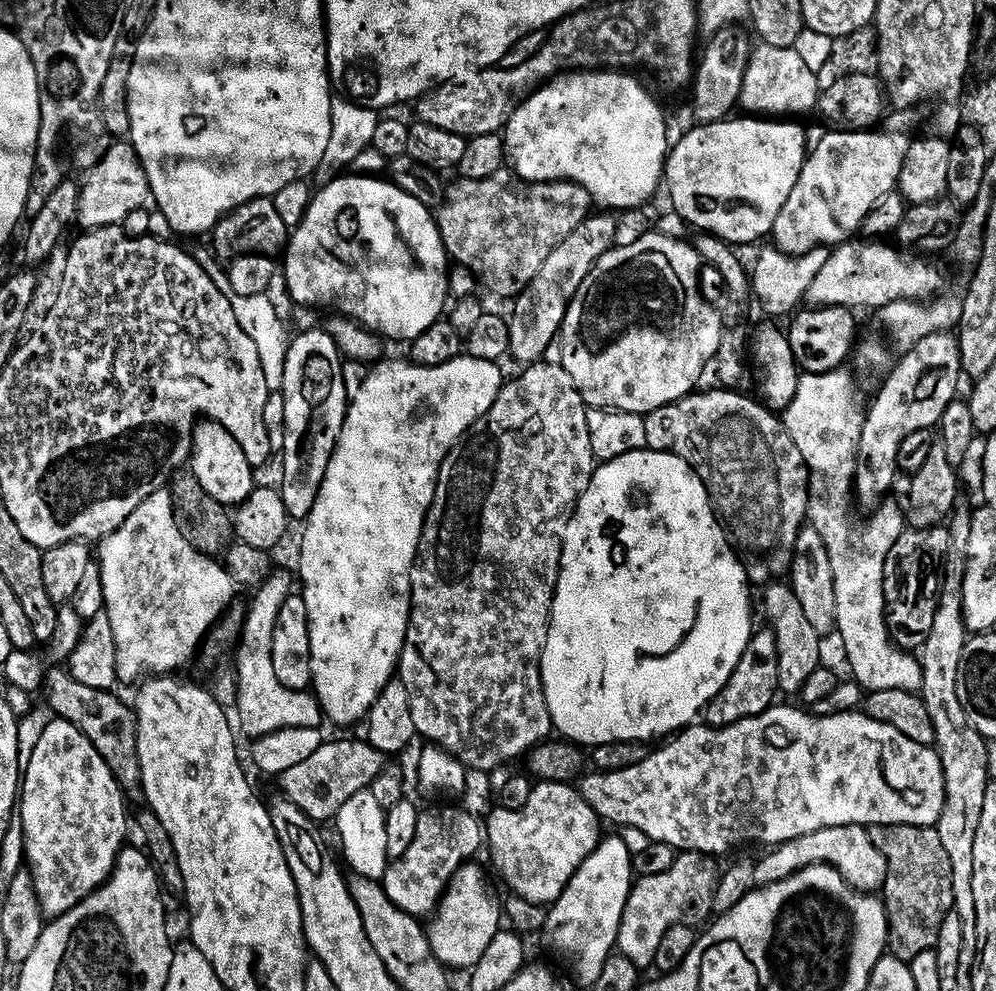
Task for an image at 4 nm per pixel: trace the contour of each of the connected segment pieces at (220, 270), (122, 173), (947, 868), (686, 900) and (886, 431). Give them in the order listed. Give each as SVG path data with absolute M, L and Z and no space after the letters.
M200 246L191 248L190 255L202 266L203 272L214 282L214 286L218 287L218 290L222 291L223 296L228 299L238 324L249 335L254 346L257 347L258 358L261 359L262 372L265 375L269 393L281 391L285 380L286 354L289 352L292 336L288 334L285 324L280 320L280 316L271 302L272 298L269 295L259 295L253 298L234 295L225 265L211 249L204 248Z
M113 143L101 161L87 173L86 178L88 181L83 181L75 219L77 225L81 224L81 229L91 230L123 225L126 214L134 214L134 210L145 207L149 203L146 170L140 165L138 154L132 149L131 143Z
M874 824L868 828L870 842L882 850L888 877L882 889L885 914L888 916L888 943L891 955L911 961L918 954L935 949L942 922L953 911L952 867L950 854L942 846L935 828L905 824Z
M682 852L666 874L639 877L633 883L618 930L616 948L619 955L641 970L651 969L656 962L662 934L675 924L691 925L692 920L707 921L713 915L712 899L716 893L717 861L702 852Z
M935 332L930 338L922 338L918 346L903 353L899 357L896 369L884 380L876 401L866 408L864 425L862 426L862 438L858 442L858 454L856 455L856 479L854 481L854 500L857 505L872 510L885 499L884 496L892 488L892 483L898 477L898 449L902 442L910 438L923 428L935 429L940 423L942 414L946 414L946 406L957 399L956 387L962 381L962 369L960 366L960 342L952 332Z

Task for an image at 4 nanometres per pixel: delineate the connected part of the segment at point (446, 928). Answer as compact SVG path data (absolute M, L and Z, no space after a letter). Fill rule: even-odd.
M465 862L452 875L452 880L440 898L438 911L431 917L430 923L426 928L428 941L438 962L449 970L471 970L496 932L502 928L501 905L498 900L496 904L492 888L476 862Z

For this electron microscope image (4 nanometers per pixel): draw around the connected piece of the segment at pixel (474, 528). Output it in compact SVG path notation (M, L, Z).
M537 362L525 367L521 371L524 373L517 380L509 379L505 383L504 389L498 394L494 406L490 406L490 410L472 428L470 435L452 447L450 454L445 458L440 467L440 476L436 480L436 497L430 506L428 517L424 519L420 549L416 551L416 563L412 566L412 617L408 623L408 643L405 644L400 655L398 679L406 686L406 690L410 694L410 714L414 718L417 737L423 738L425 736L425 741L429 745L436 745L437 748L443 748L450 755L456 757L457 760L460 760L468 770L477 768L478 771L484 772L484 774L490 774L495 768L511 765L511 760L516 760L519 756L520 759L525 757L536 745L545 743L551 737L548 735L553 735L554 729L552 727L552 719L550 718L550 710L546 706L544 683L540 677L540 654L544 650L544 643L548 637L548 622L552 619L552 603L556 597L556 583L560 577L560 559L562 558L562 550L564 549L564 535L568 529L568 523L570 523L572 516L576 513L576 503L580 501L580 495L590 486L592 473L598 467L598 461L590 446L590 426L588 425L588 413L590 409L585 404L582 394L574 386L574 378L570 378L570 374L566 374L564 367L558 362L548 363Z

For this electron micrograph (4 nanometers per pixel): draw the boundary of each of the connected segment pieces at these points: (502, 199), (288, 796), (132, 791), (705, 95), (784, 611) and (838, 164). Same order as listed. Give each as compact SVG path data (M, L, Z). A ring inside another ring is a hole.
M502 170L498 174L490 174L490 178L460 178L457 181L457 184L447 185L443 201L435 209L436 226L449 257L466 273L480 276L481 282L496 296L515 298L531 288L546 258L550 258L550 254L554 254L554 250L558 250L558 246L562 246L578 226L582 226L594 208L591 194L581 184L571 184L568 180L535 184L523 180L511 170Z
M367 739L360 740L332 740L324 742L314 754L299 762L278 777L283 799L294 802L302 814L306 814L313 822L320 820L335 821L336 816L354 798L354 794L367 792L372 783L384 770L386 765L385 753Z
M56 666L46 676L48 704L52 707L53 717L70 722L90 738L90 742L102 754L110 766L114 778L120 783L120 791L129 801L144 800L144 789L140 783L140 763L136 753L136 717L133 709L128 708L116 697L115 691L103 692L90 686L82 686L63 667Z
M729 26L715 33L708 44L708 49L704 52L704 57L699 57L698 67L694 72L694 83L691 85L692 92L692 116L696 119L697 125L717 124L719 120L727 120L733 115L732 111L737 111L742 94L742 82L746 78L746 66L752 57L753 41L748 41L748 36L744 33L745 29L740 26Z
M769 583L763 592L764 616L772 623L769 624L770 631L776 639L780 692L784 694L786 692L799 693L806 678L810 678L810 674L814 674L814 670L821 667L820 644L822 644L822 638L814 630L814 626L810 626L810 621L807 620L806 613L798 603L794 590L787 583Z
M896 110L891 113L887 119L879 126L869 128L867 132L837 132L828 130L828 133L821 138L820 141L815 141L814 147L809 151L808 159L805 160L802 166L802 174L798 174L798 183L794 185L794 190L790 194L790 198L786 198L786 206L782 206L782 214L778 214L778 218L772 227L771 243L777 250L784 252L790 256L805 255L807 252L814 250L816 247L827 247L835 249L837 246L849 243L853 239L855 232L859 233L864 226L864 219L870 214L870 210L874 210L874 206L878 206L878 202L882 202L882 198L886 198L886 194L897 191L900 175L902 174L902 162L906 162L906 154L910 150L914 139L912 131L916 128L916 112L912 110Z

